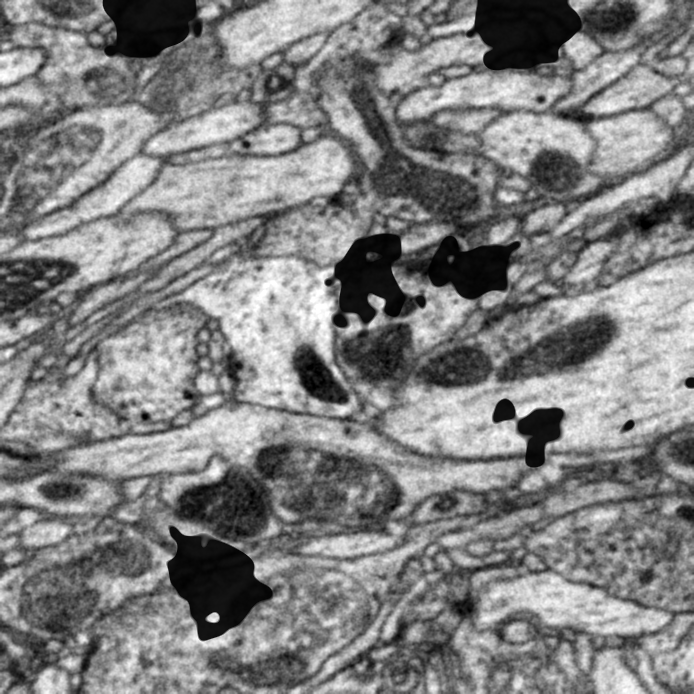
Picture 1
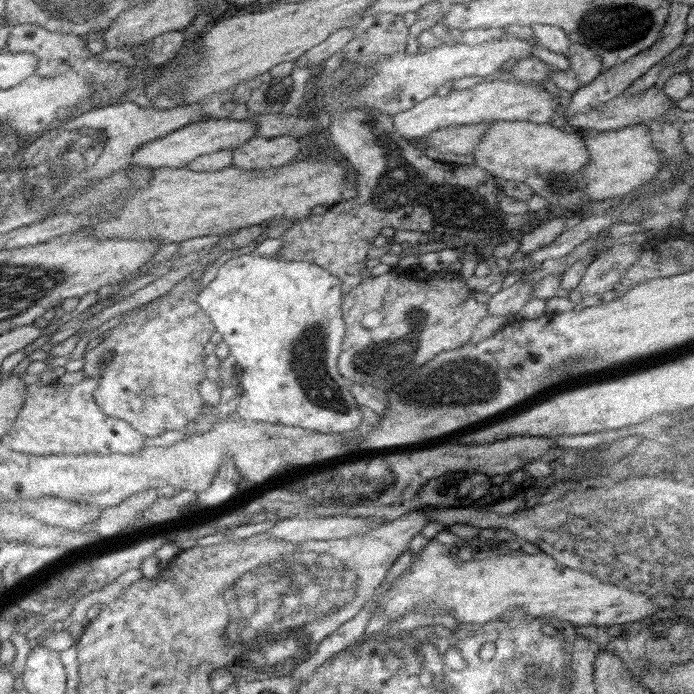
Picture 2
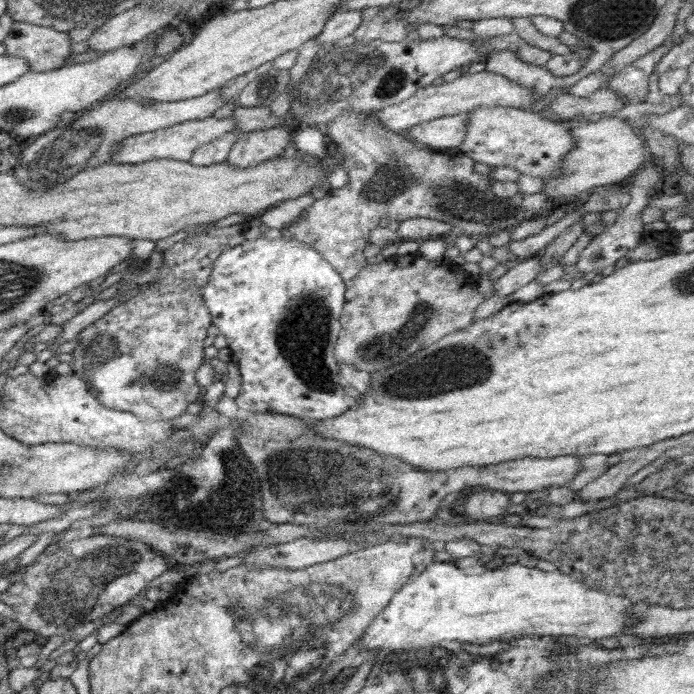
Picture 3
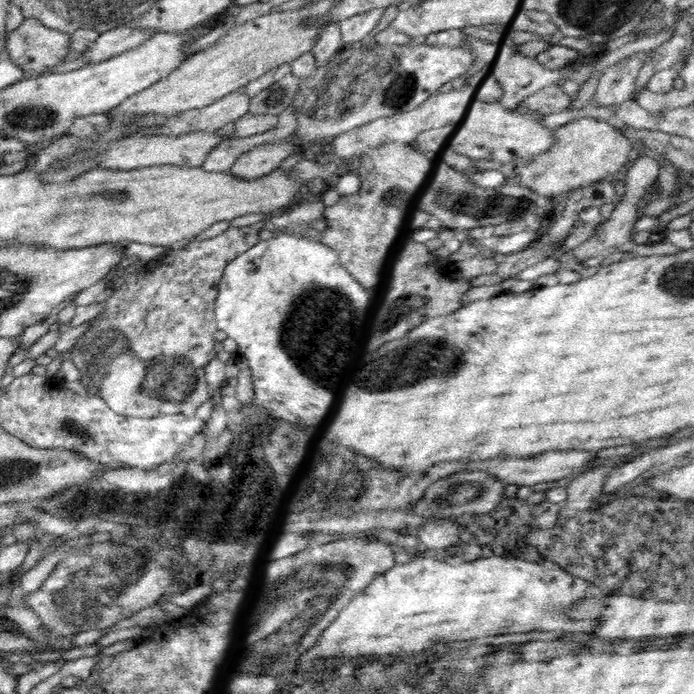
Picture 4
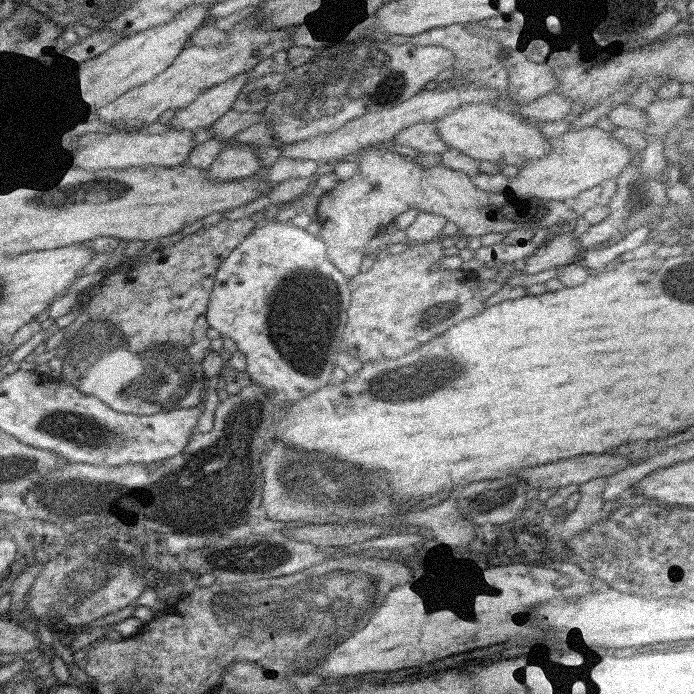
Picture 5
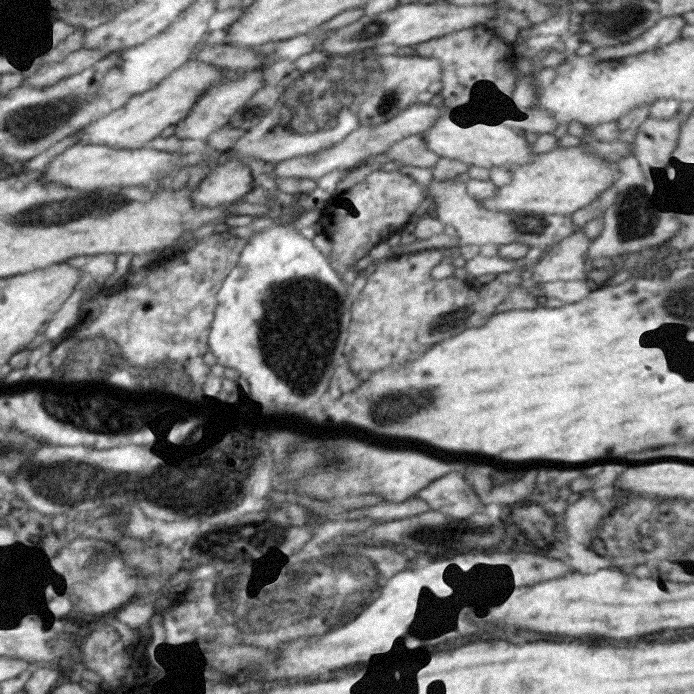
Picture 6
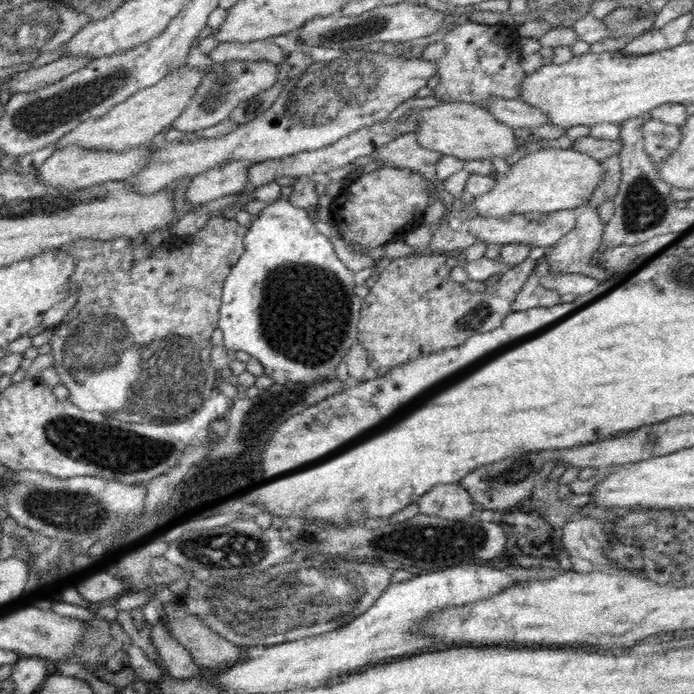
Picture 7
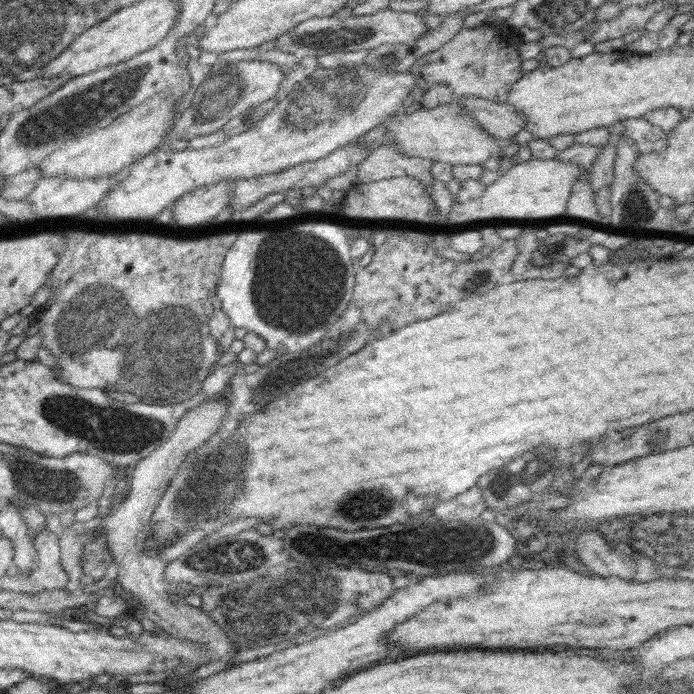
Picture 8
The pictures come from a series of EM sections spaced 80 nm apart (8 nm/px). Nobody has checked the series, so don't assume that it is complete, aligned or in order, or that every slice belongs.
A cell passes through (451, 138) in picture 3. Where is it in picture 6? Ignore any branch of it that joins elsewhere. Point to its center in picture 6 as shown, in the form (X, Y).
(411, 151)

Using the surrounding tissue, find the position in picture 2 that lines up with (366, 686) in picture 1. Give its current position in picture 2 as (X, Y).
(360, 671)

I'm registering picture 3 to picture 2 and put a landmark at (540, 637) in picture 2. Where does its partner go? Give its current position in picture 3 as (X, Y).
(546, 650)

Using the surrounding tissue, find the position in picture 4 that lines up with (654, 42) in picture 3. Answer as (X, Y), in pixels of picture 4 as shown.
(643, 37)

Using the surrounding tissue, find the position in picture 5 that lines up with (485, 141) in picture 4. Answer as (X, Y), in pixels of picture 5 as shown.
(497, 146)

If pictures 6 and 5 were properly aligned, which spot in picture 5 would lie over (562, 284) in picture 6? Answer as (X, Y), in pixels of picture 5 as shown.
(563, 268)

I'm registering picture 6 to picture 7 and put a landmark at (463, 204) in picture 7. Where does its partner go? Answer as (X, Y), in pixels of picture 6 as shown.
(458, 205)

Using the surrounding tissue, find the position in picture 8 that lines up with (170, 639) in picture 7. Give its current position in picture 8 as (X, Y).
(177, 649)

